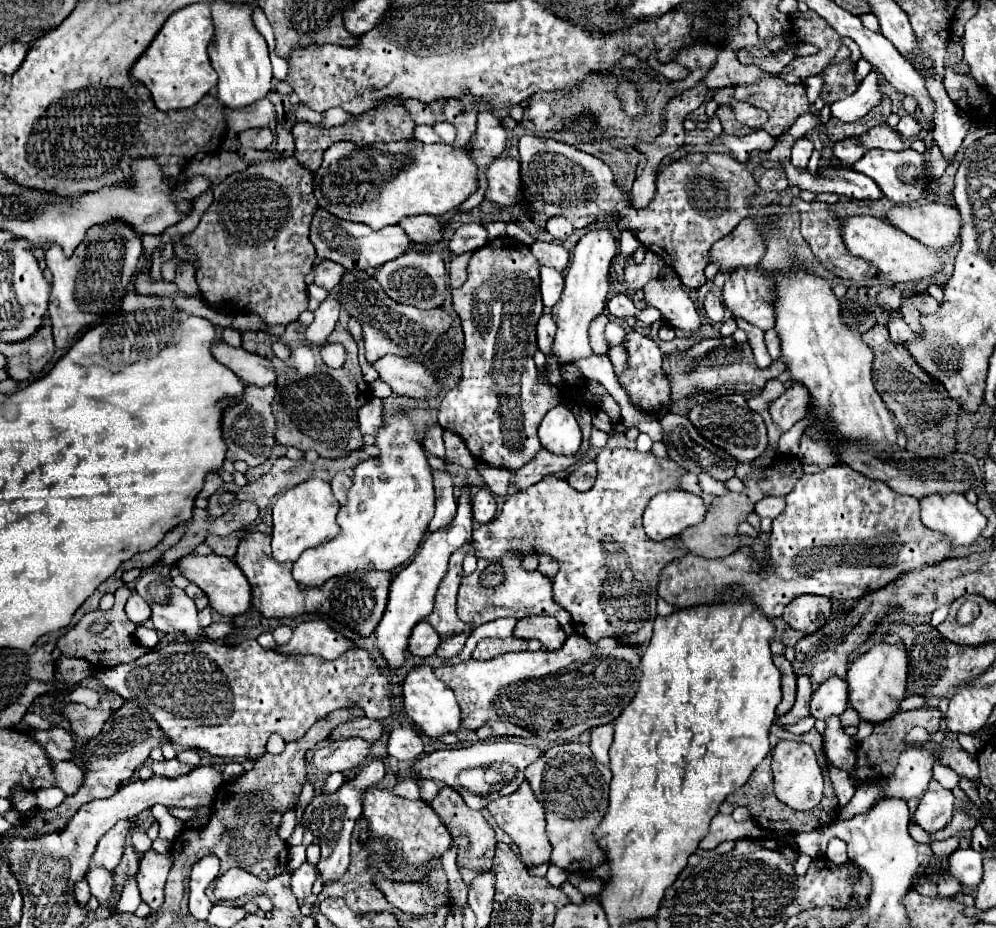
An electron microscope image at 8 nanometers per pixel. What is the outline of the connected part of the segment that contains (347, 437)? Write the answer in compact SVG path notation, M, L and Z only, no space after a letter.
M298 322L288 324L286 326L286 346L290 348L290 358L284 362L284 394L282 398L274 398L272 402L272 414L276 416L276 442L282 446L294 446L302 452L308 450L316 450L320 456L326 458L336 458L344 452L352 452L362 448L362 432L358 430L358 408L368 400L368 392L370 386L362 380L362 372L360 372L360 364L358 364L358 346L354 342L354 338L350 336L350 332L346 332L342 328L342 324L338 324L334 328L334 332L330 334L328 342L338 342L346 348L346 362L342 368L332 370L328 368L322 358L320 358L320 348L318 346L308 346L302 338L304 326L300 326Z

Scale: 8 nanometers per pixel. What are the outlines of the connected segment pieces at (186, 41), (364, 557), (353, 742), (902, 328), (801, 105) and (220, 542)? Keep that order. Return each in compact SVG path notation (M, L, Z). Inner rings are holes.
M198 2L174 12L164 28L156 34L156 40L148 46L144 56L134 64L132 78L142 82L160 110L194 106L210 88L216 86L218 75L211 66L208 46L214 40L214 22L208 2Z
M394 410L390 416L384 418L374 446L380 450L378 456L364 460L352 468L354 476L348 490L348 500L340 506L338 512L338 524L342 532L334 540L328 540L322 546L304 552L294 562L294 580L300 582L300 586L320 586L332 576L348 574L354 570L394 570L396 566L404 564L422 542L426 528L434 516L432 468L424 454L420 432L416 430L406 410Z
M348 738L331 744L326 748L318 748L314 756L314 764L322 772L352 770L370 754L370 744L362 738Z
M894 314L890 318L888 330L890 330L890 336L892 336L894 344L902 344L904 346L904 344L908 344L908 342L912 342L916 338L916 334L908 328L908 324L902 320L900 314Z
M764 76L754 84L738 84L734 88L734 98L764 108L768 112L768 122L762 130L774 138L780 138L804 108L810 106L804 84L788 84L778 76Z
M232 534L232 536L228 536L228 538L208 536L208 538L206 538L206 544L212 548L212 552L216 552L216 554L220 554L220 556L226 556L226 558L234 558L236 548L238 548L238 540L240 540L238 534Z

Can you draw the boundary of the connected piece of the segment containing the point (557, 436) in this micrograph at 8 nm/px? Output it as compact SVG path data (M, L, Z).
M558 404L554 406L538 426L538 438L542 446L554 454L572 456L580 450L582 432L574 414Z

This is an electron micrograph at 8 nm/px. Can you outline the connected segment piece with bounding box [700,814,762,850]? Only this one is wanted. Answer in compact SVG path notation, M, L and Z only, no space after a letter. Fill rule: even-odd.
M716 814L710 824L710 832L700 840L700 848L712 850L724 840L740 840L740 838L758 838L762 834L762 828L754 824L752 820L746 822L734 822L732 816Z

